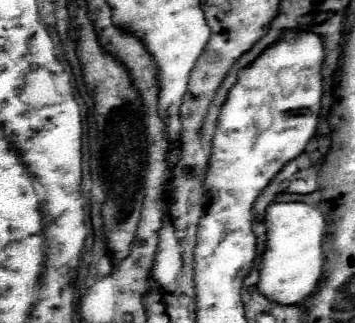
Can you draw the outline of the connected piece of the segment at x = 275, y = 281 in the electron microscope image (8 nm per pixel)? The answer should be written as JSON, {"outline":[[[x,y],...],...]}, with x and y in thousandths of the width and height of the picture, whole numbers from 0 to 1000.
{"outline":[[[763,628],[746,653],[752,771],[741,783],[724,895],[786,944],[831,944],[854,932],[910,851],[910,659],[865,628]]]}

